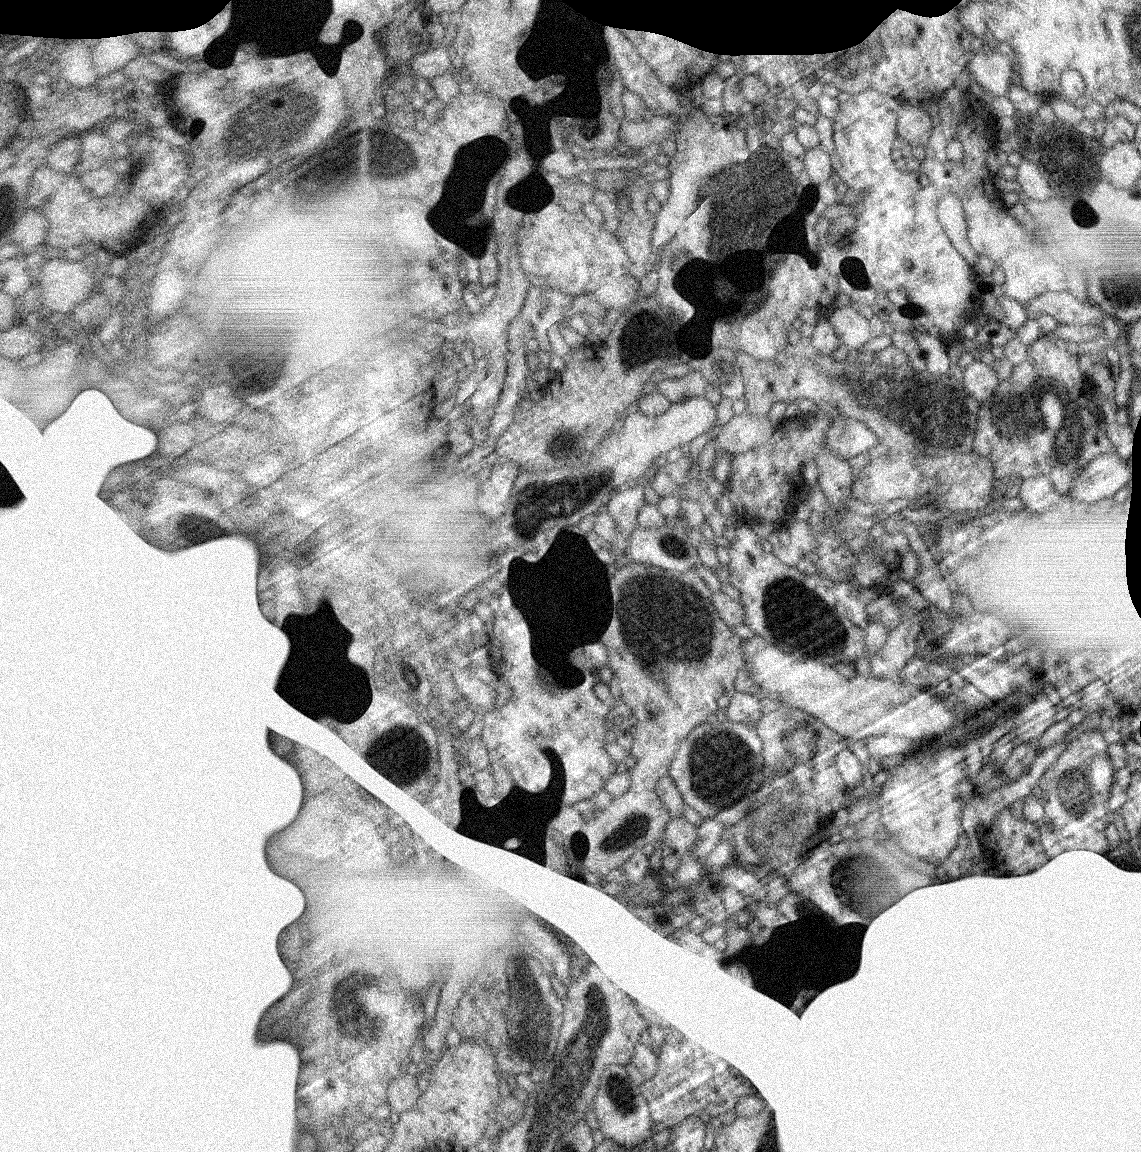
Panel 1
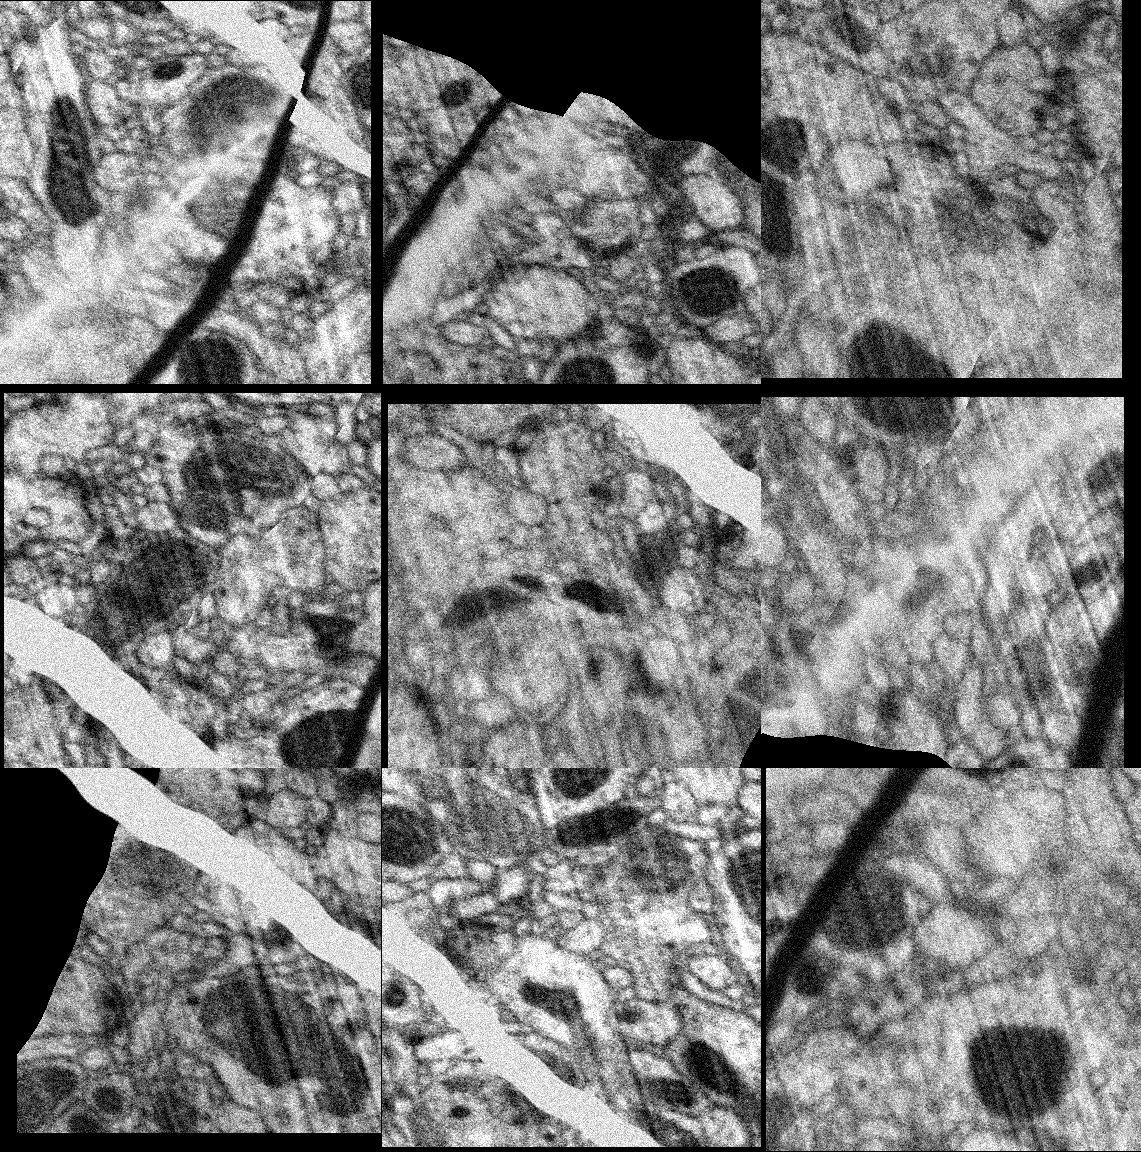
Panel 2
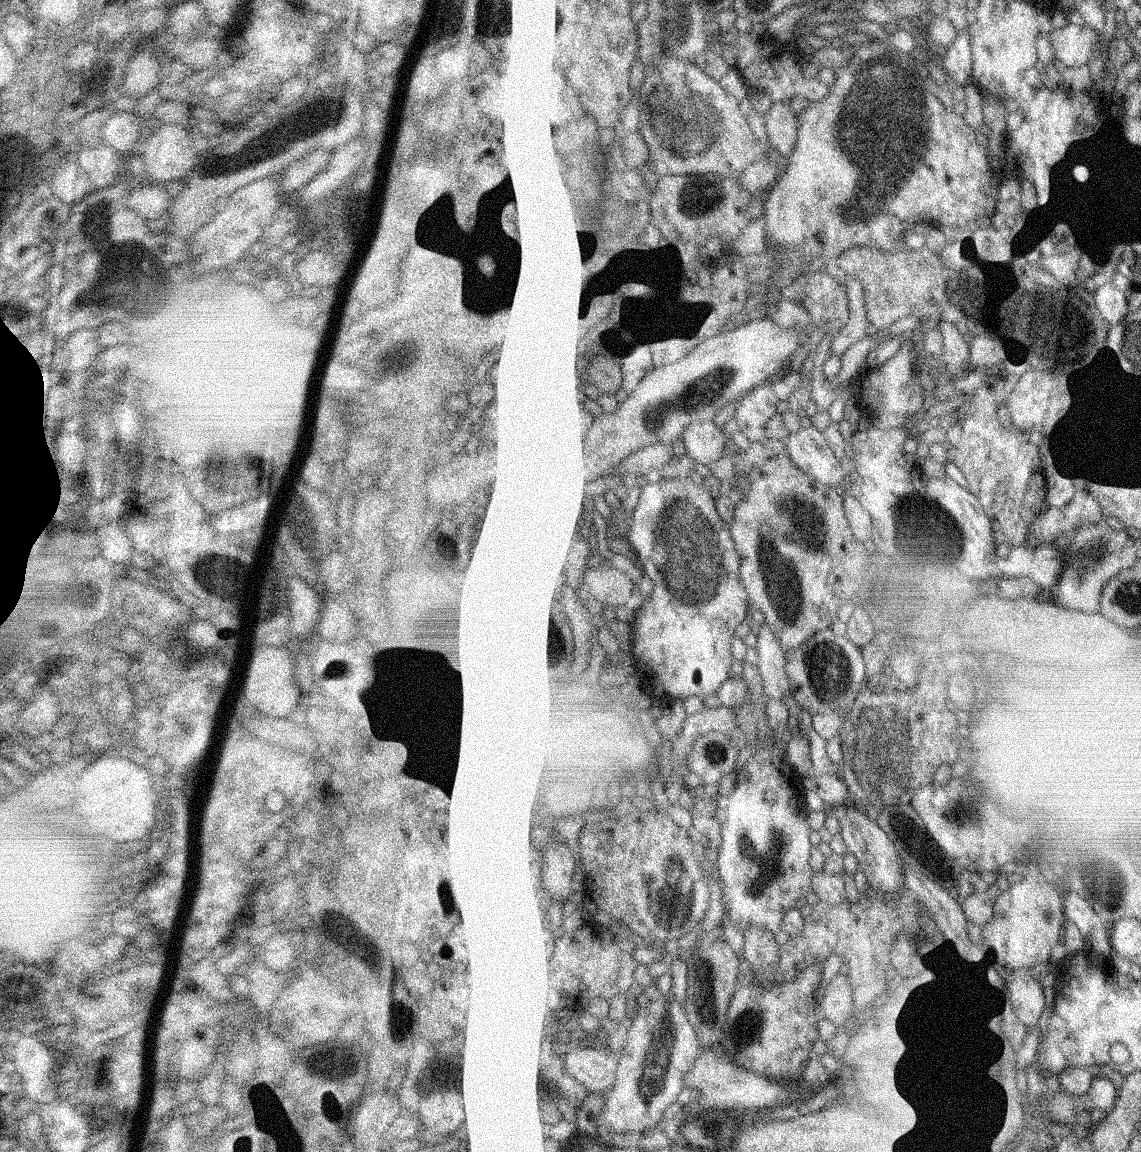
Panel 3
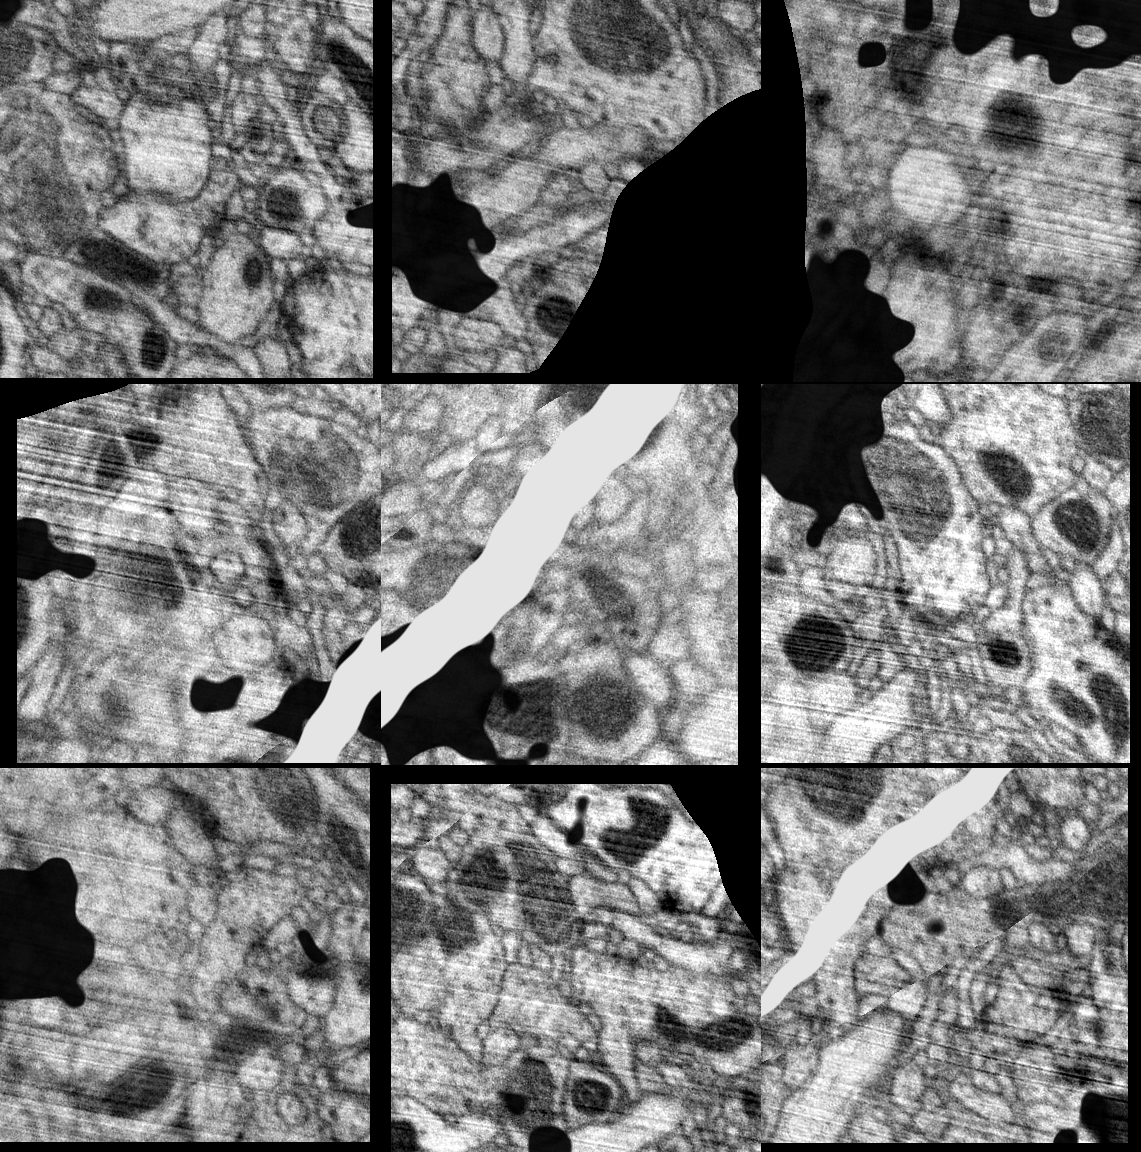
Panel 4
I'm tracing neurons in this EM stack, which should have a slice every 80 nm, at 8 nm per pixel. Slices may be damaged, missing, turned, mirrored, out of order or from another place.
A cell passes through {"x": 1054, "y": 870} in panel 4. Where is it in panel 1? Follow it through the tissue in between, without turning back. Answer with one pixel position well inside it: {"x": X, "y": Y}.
{"x": 855, "y": 332}

